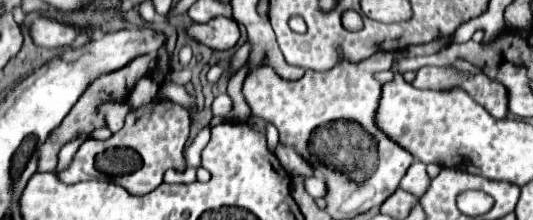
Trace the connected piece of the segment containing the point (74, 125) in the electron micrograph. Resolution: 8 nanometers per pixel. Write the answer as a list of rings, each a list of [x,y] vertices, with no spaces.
[[[138,58],[136,62],[128,64],[126,68],[100,76],[82,96],[80,100],[74,104],[72,112],[68,112],[68,116],[62,120],[62,124],[58,128],[54,128],[56,136],[48,136],[48,140],[40,146],[40,164],[36,172],[54,172],[56,164],[58,164],[58,152],[64,144],[68,144],[74,138],[80,136],[90,136],[96,128],[106,126],[106,116],[100,112],[100,106],[106,102],[124,102],[128,98],[128,94],[132,92],[132,88],[136,86],[136,80],[140,80],[140,76],[152,76],[156,72],[156,58]]]

